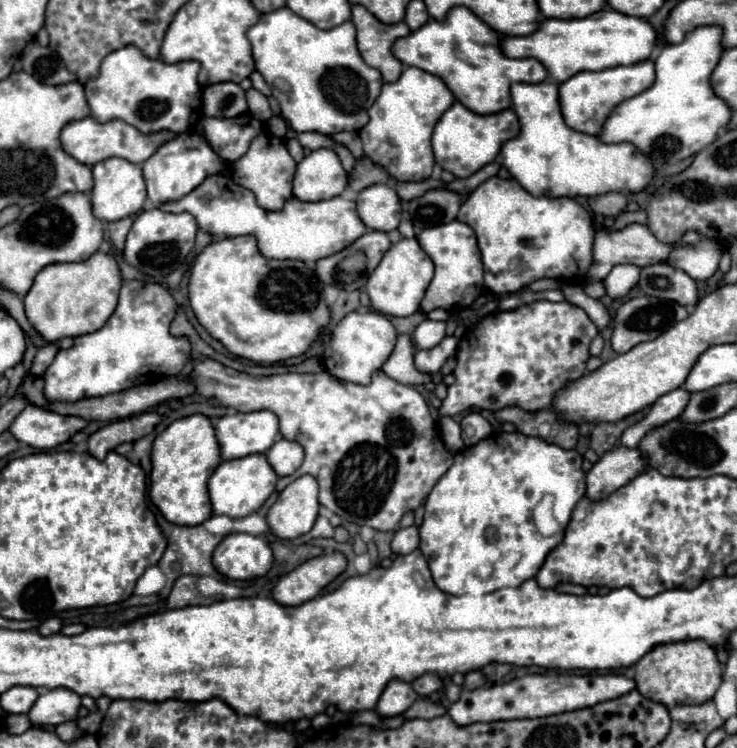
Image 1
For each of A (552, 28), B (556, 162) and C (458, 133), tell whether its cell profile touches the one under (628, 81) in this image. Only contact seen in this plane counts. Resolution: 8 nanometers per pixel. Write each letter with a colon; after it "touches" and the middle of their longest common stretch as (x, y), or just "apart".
A: touches (604, 68)
B: touches (565, 120)
C: apart

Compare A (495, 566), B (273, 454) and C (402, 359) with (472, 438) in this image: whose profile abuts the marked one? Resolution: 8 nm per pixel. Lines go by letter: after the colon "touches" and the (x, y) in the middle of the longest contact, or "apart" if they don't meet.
A: touches (479, 442)
B: apart
C: apart

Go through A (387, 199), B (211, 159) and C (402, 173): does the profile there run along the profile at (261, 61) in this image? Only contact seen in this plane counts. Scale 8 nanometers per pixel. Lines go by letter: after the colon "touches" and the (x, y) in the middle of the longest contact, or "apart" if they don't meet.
A: apart
B: apart
C: touches (369, 108)

